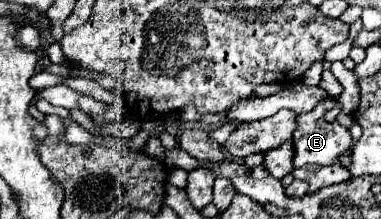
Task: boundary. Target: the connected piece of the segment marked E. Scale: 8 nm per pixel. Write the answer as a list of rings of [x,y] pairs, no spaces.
[[[330,98],[320,108],[298,116],[298,124],[294,130],[294,148],[296,158],[294,164],[306,166],[306,164],[318,164],[318,166],[330,166],[340,160],[340,156],[354,146],[354,138],[350,130],[342,128],[340,124],[328,124],[324,120],[324,114],[334,108],[336,100]]]

